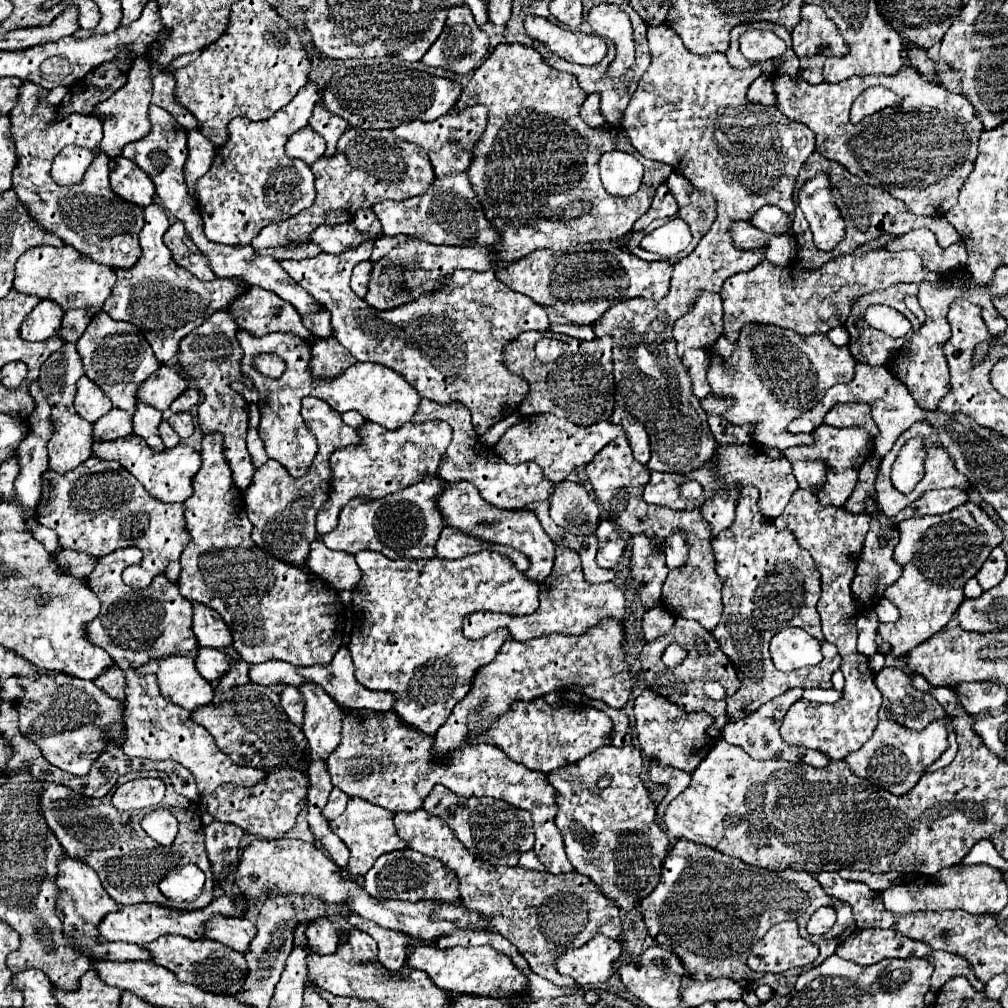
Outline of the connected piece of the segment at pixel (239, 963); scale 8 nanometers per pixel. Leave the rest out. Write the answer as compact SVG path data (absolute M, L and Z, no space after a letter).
M162 936L146 946L152 954L152 962L168 968L178 980L190 982L206 992L214 994L238 994L244 990L244 980L248 974L246 958L242 952L234 952L224 944L214 940L186 940L184 936Z

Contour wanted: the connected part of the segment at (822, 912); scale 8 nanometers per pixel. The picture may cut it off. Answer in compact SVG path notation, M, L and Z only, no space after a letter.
M824 906L824 908L818 908L812 916L810 916L810 920L808 920L808 926L806 926L806 930L808 930L808 934L826 934L832 926L834 926L834 922L836 922L836 912L834 912L834 908L832 906Z

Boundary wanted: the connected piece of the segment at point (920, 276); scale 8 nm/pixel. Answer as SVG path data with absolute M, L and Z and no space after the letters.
M872 250L864 256L846 254L824 264L818 272L804 270L796 260L790 268L778 268L764 260L758 268L732 276L722 286L724 336L734 344L746 322L774 324L794 330L800 336L828 334L832 328L846 324L854 300L872 290L884 290L900 282L930 282L932 286L940 286L940 276L926 270L922 258L914 250Z

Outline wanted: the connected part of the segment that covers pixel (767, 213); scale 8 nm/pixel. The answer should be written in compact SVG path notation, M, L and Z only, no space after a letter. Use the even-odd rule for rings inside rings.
M764 206L758 210L758 216L754 216L752 226L760 228L766 234L790 234L792 230L792 218L786 216L780 208L776 206Z

